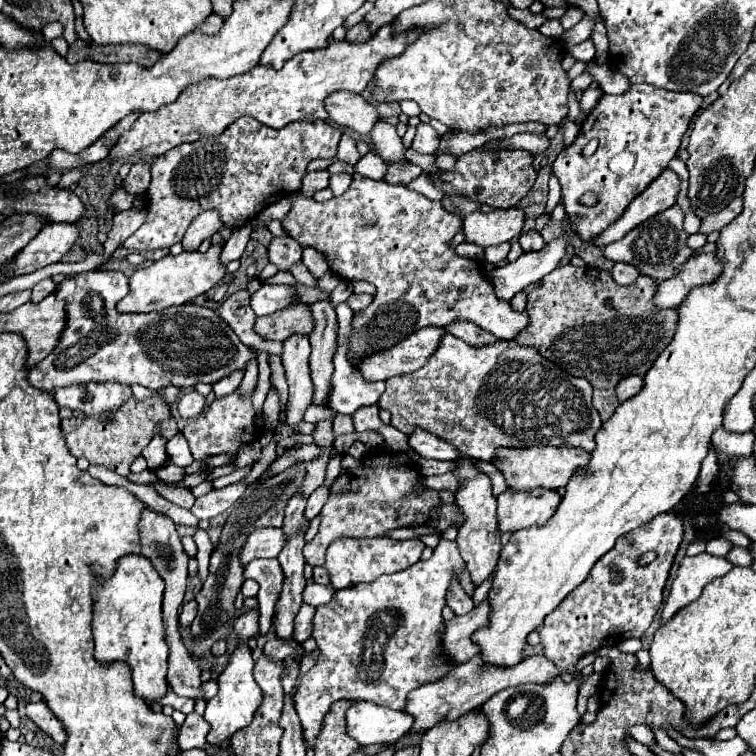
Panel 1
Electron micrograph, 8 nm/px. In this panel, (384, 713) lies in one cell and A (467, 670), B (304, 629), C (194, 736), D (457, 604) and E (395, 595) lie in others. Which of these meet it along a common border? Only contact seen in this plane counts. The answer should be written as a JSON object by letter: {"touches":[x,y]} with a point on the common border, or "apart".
{"A":{"touches":[411,716]},"B":"apart","C":"apart","D":"apart","E":{"touches":[382,705]}}

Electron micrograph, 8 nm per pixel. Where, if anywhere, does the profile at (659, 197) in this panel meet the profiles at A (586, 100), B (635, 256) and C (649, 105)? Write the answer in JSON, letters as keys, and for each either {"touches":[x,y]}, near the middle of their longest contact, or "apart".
{"A":"apart","B":{"touches":[637,226]},"C":{"touches":[628,204]}}

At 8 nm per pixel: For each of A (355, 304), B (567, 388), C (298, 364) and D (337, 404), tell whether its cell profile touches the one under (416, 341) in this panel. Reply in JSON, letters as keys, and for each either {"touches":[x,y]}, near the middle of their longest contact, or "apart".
{"A":"apart","B":{"touches":[423,365]},"C":"apart","D":{"touches":[366,378]}}

